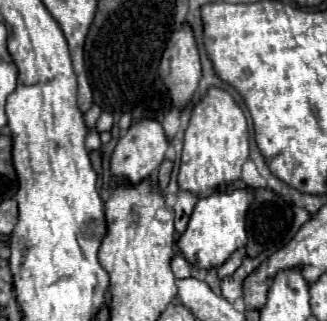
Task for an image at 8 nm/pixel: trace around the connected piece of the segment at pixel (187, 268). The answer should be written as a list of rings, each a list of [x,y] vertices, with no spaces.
[[[176,255],[176,257],[172,259],[172,273],[174,273],[178,279],[192,277],[192,271],[194,271],[192,263],[188,263],[182,255]]]

